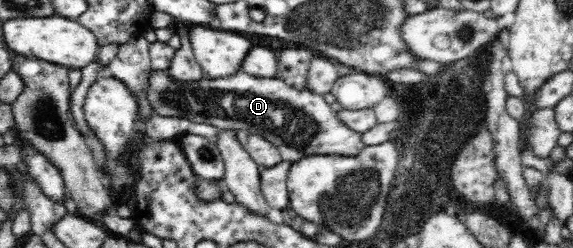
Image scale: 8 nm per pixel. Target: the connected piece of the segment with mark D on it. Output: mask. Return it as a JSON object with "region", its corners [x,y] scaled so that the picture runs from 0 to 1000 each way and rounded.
{"region":[[[290,290],[260,298],[260,347],[257,347],[257,399],[267,423],[269,460],[281,468],[314,468],[337,496],[361,496],[382,520],[414,524],[445,536],[468,565],[475,589],[487,601],[494,649],[515,657],[534,629],[543,625],[623,625],[634,605],[630,573],[632,536],[613,524],[593,488],[588,456],[576,431],[565,383],[550,379],[536,359],[518,359],[504,347],[497,327],[480,315],[455,315],[414,290],[396,315],[366,315],[316,331],[305,323]]]}

